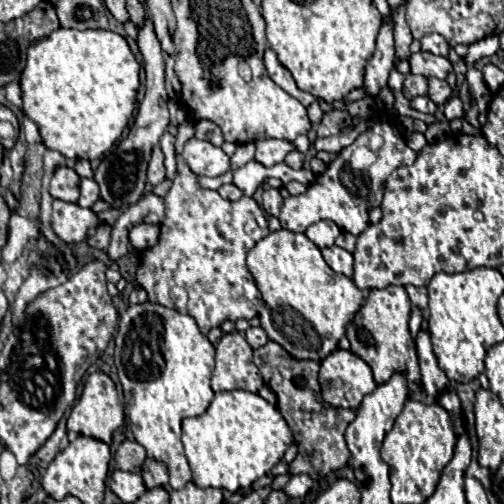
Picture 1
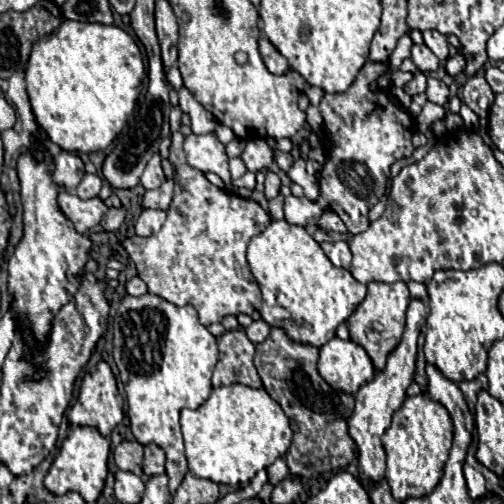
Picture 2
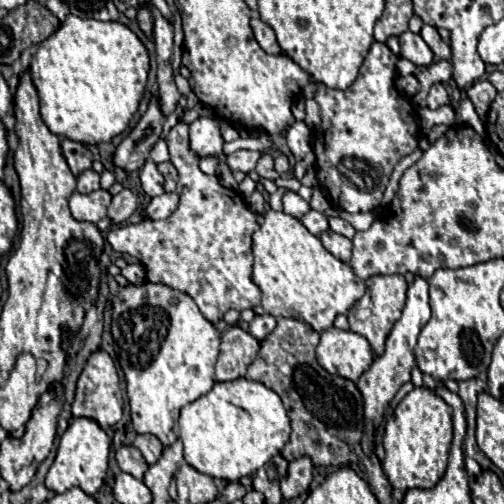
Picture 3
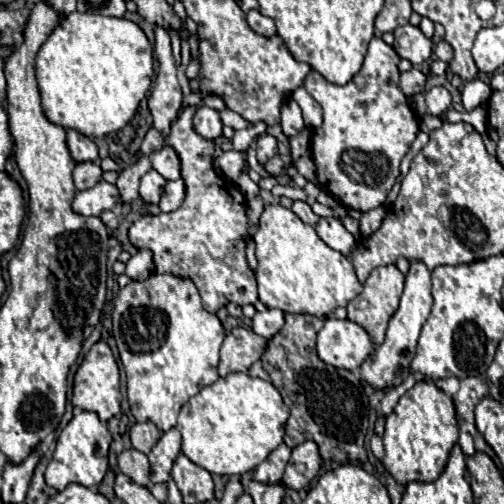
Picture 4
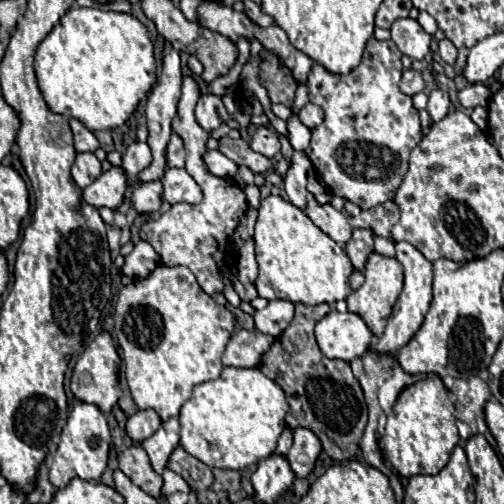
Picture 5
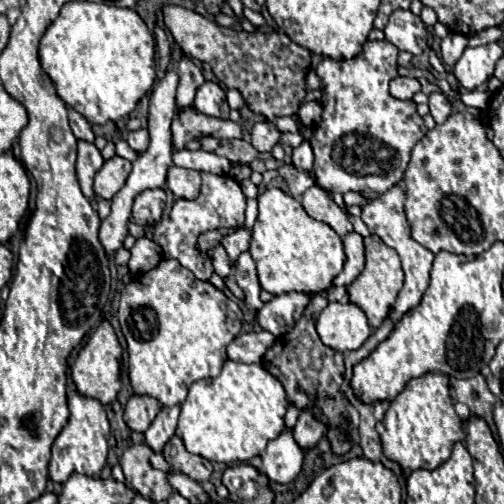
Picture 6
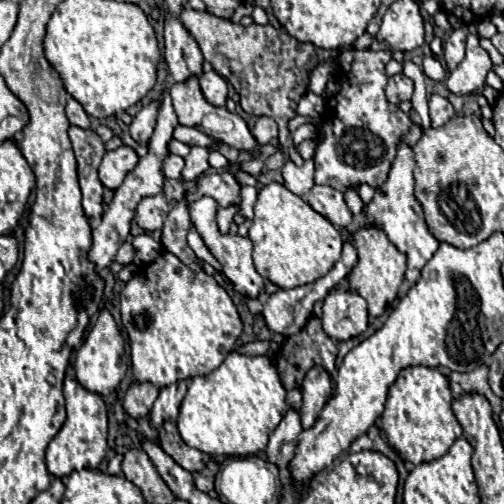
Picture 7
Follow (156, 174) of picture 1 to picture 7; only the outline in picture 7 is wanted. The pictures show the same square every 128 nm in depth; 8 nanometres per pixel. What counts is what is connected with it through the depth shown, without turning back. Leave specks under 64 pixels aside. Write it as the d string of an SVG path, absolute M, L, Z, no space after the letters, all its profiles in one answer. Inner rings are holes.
M156 194L156 196L144 198L140 202L140 206L136 210L136 222L146 232L162 230L166 214L168 214L168 200L164 198L164 194Z

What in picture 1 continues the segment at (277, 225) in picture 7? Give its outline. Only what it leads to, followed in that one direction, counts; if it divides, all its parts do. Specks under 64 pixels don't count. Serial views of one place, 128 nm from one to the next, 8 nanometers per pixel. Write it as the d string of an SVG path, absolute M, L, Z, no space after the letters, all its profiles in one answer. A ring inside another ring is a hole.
M286 228L258 240L246 258L256 286L266 302L272 322L262 324L268 338L296 358L324 360L338 348L346 326L362 306L362 290L344 274L336 274L322 258L318 246L306 236Z

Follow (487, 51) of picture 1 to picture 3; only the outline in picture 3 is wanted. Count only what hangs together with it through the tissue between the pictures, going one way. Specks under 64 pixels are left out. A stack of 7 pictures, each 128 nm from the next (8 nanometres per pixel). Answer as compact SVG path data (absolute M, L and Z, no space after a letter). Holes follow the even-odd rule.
M438 60L438 62L434 62L434 64L430 64L428 68L424 68L424 70L418 70L416 72L416 78L420 80L420 84L422 84L422 88L420 88L420 92L414 95L411 98L412 106L414 109L418 108L418 104L420 100L424 100L426 98L426 94L428 94L428 90L430 90L430 86L432 84L436 84L436 82L446 82L446 80L450 80L452 78L452 64L450 62L442 62L442 60Z

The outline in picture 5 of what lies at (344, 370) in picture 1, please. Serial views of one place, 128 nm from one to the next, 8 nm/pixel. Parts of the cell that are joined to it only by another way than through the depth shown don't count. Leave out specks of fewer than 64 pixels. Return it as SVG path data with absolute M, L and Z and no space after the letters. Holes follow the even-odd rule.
M330 310L316 324L316 340L328 358L352 362L370 348L372 332L358 314Z

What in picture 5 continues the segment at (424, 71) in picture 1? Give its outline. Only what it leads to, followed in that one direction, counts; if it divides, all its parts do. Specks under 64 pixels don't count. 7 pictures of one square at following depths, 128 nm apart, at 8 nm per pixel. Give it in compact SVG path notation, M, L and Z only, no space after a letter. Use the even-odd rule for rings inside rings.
M398 18L390 28L392 40L398 46L398 50L412 60L422 60L430 52L432 36L424 32L424 28L418 24L418 20L412 18Z

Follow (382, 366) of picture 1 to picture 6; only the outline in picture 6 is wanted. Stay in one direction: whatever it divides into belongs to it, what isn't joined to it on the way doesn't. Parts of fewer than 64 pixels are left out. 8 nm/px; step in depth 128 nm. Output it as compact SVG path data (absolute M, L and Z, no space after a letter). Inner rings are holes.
M374 234L366 236L364 248L366 248L366 268L348 286L348 296L350 296L350 302L358 304L364 310L370 326L378 328L384 322L384 318L388 316L392 304L396 302L396 294L400 292L400 288L404 284L404 272L402 272L400 258L398 258L396 250L386 246L378 236L374 236Z

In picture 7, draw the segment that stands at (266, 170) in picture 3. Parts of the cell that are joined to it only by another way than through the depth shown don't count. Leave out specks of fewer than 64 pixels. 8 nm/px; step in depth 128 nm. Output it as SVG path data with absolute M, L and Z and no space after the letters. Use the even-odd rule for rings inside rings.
M260 116L258 122L256 122L256 126L252 128L252 134L254 134L254 138L258 140L258 144L264 146L264 144L268 144L272 138L278 136L278 124L276 124L276 120L270 118L270 116Z

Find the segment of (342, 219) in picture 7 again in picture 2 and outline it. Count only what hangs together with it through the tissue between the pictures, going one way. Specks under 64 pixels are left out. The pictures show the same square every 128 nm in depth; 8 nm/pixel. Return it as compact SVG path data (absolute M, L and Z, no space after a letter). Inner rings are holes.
M340 240L340 242L322 242L320 244L324 254L330 258L330 262L334 266L340 266L340 268L350 268L350 262L352 262L352 254L350 254L350 248L348 248L348 242Z

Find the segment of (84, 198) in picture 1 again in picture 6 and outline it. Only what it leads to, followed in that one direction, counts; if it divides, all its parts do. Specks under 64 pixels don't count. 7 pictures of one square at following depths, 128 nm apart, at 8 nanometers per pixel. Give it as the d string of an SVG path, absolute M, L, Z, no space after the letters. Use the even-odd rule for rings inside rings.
M78 140L78 160L76 160L76 172L78 172L78 182L88 200L94 200L96 194L92 190L94 174L100 170L104 164L100 150L92 142Z

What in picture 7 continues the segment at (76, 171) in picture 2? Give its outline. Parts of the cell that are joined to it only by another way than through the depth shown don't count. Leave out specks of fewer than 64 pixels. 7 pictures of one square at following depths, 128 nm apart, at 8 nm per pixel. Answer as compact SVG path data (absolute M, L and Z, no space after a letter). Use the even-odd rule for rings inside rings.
M70 98L68 104L66 104L66 116L68 116L70 124L74 124L74 126L80 126L80 128L88 128L90 126L88 114L84 112L82 104L78 100L74 100L74 98Z

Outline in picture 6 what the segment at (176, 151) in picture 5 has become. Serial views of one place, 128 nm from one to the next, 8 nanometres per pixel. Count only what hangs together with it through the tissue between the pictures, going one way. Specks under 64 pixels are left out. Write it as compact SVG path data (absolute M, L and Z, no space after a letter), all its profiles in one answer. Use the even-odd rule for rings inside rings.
M194 106L178 110L172 120L172 142L176 150L182 150L188 140L200 136L214 136L214 138L244 138L244 130L238 122L220 120L206 114L200 114Z

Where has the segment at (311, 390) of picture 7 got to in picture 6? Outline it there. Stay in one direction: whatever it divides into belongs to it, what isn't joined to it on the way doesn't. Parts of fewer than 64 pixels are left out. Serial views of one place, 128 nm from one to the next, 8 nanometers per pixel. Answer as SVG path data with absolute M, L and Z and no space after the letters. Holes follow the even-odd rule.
M310 408L302 410L300 416L298 416L298 422L294 426L294 436L296 436L296 442L300 444L300 448L312 448L318 444L318 440L324 436L324 422L320 422Z

